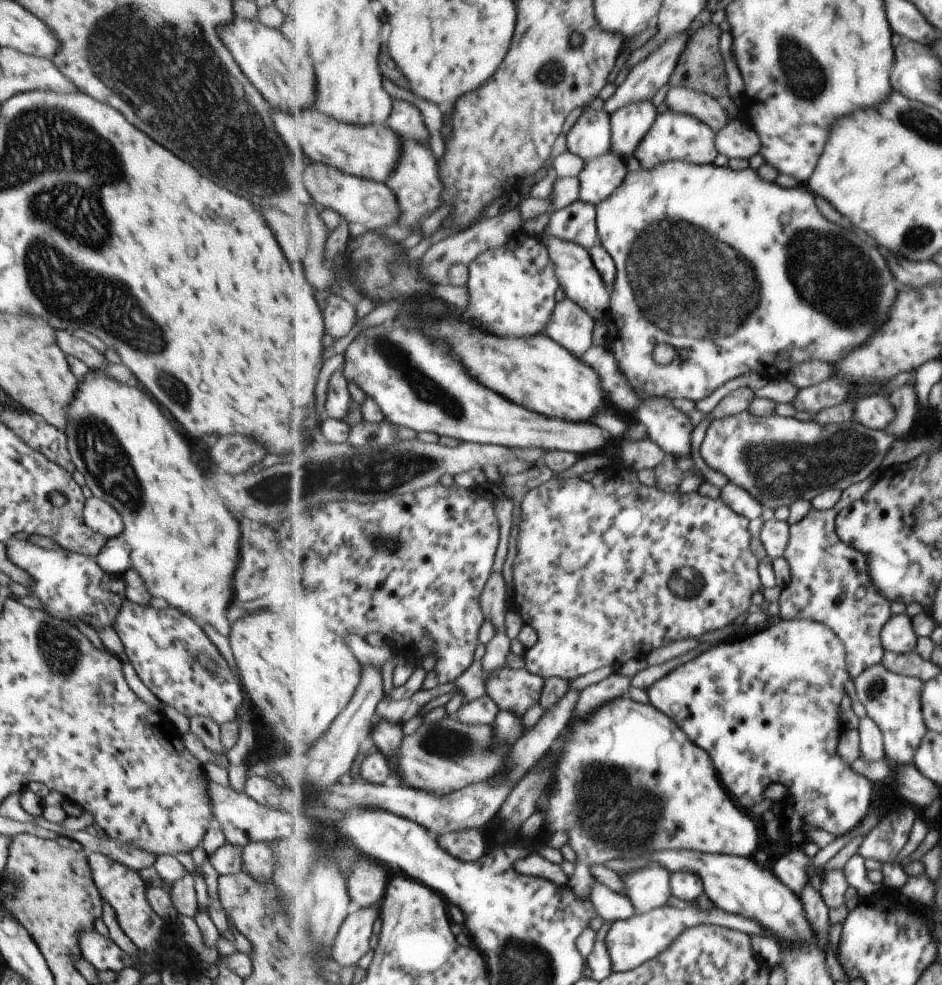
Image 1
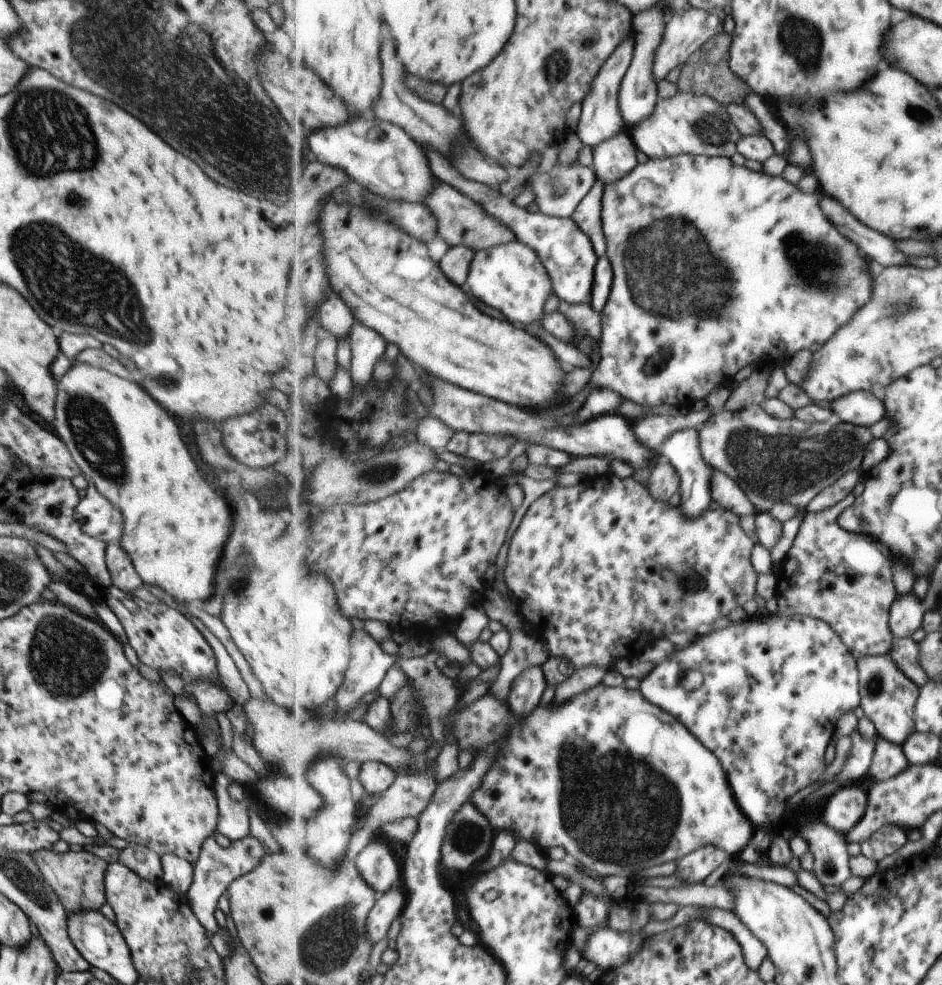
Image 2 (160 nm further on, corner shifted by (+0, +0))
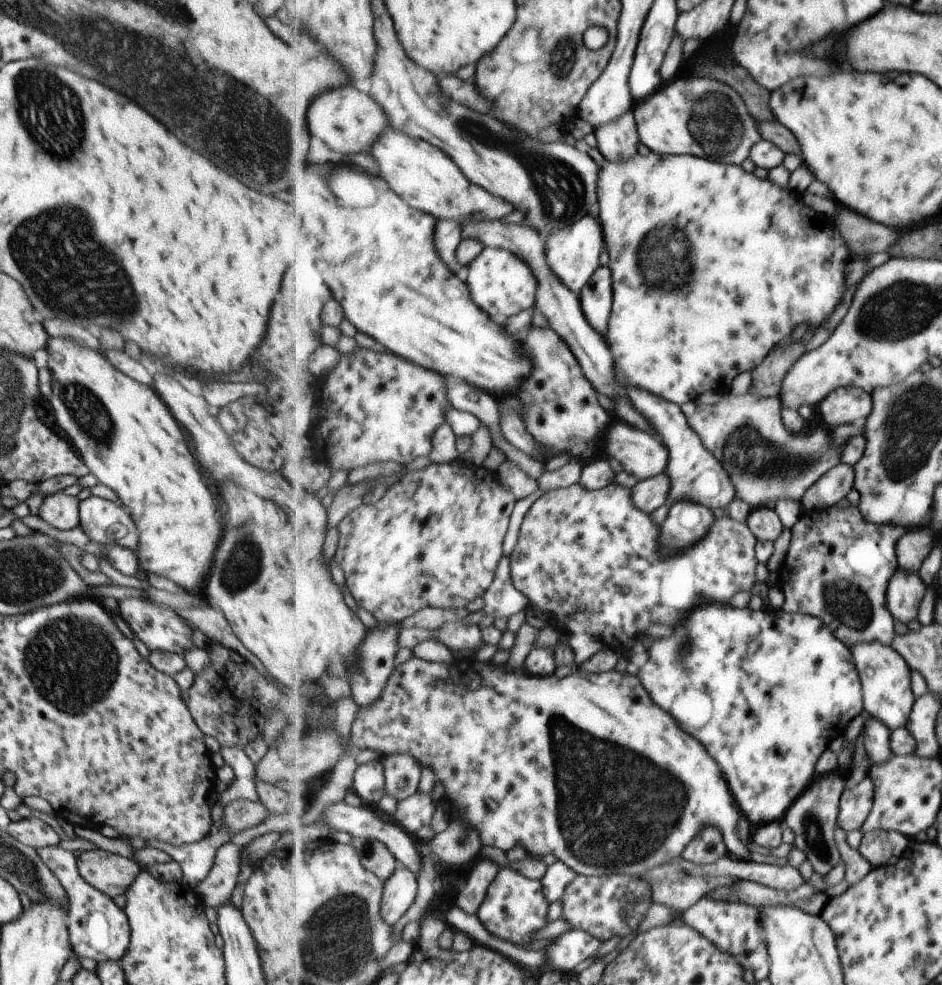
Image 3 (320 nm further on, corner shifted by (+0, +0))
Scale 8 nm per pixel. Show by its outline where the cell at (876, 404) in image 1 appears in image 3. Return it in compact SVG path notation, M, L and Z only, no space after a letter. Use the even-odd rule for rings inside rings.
M841 388L831 392L819 405L820 414L829 428L869 418L873 412L873 396L863 388Z

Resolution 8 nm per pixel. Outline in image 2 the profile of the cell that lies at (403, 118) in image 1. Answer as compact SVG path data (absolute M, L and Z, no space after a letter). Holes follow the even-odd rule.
M425 149L426 155L432 164L432 169L443 183L453 185L463 194L481 203L496 219L510 226L519 241L531 246L539 259L542 260L550 275L555 294L561 302L569 304L590 304L595 286L595 268L598 265L598 255L590 236L575 222L573 217L552 217L541 212L527 212L517 206L514 199L501 194L498 187L492 187L481 182L466 179L461 171L456 171L452 162L443 154Z

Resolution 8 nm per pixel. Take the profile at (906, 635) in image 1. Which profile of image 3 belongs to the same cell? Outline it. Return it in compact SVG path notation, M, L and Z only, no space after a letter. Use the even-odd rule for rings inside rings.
M898 570L891 580L887 596L887 605L894 619L905 624L914 618L918 619L926 588L918 572Z

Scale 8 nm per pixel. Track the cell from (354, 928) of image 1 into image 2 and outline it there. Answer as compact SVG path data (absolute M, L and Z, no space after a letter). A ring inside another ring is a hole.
M403 885L391 888L379 896L377 904L367 916L367 938L374 947L379 940L387 939L387 932L391 924L399 919L401 912L407 906L407 892Z

